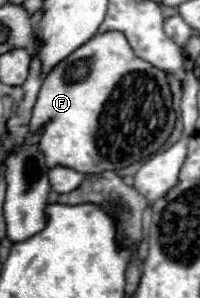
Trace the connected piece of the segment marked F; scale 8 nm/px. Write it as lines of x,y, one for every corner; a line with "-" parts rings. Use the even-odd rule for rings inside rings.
108,31
94,35
88,43
62,59
46,75
32,111
28,131
30,135
40,137
38,147
42,147
42,155
46,155
46,165
50,169
60,165
84,175
92,175
108,169
116,171
148,159
164,145
174,127
174,121
176,115
172,111
172,93
166,81
166,73
136,57
120,31

